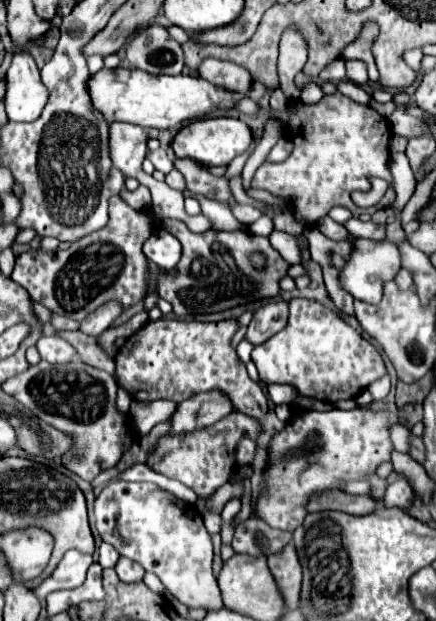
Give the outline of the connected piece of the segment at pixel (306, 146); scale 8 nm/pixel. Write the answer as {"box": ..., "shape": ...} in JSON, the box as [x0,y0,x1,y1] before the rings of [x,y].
{"box":[251,92,395,226],"shape":[[[335,92],[323,96],[317,104],[293,104],[285,110],[271,110],[271,116],[285,120],[285,134],[293,142],[293,152],[283,162],[263,162],[257,168],[251,186],[289,200],[299,224],[315,226],[333,206],[345,206],[353,214],[373,214],[395,202],[393,188],[389,188],[373,208],[355,208],[351,200],[353,190],[367,190],[369,176],[379,176],[391,184],[389,132],[383,128],[383,116],[371,106]]]}

